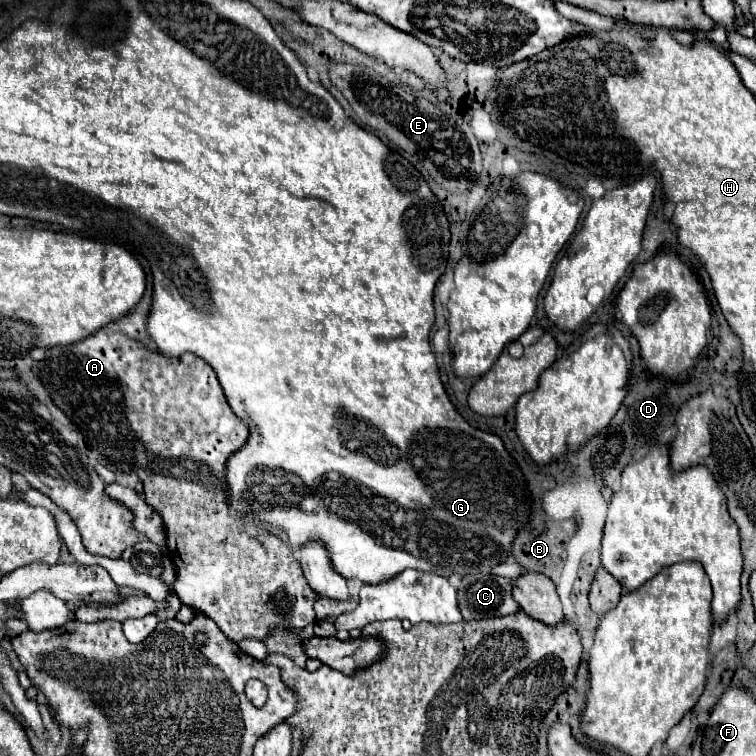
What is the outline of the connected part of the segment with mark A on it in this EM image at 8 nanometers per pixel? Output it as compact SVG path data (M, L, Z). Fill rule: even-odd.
M106 324L104 328L100 328L98 332L90 334L88 338L76 342L76 344L68 344L68 346L54 346L46 352L46 358L36 362L34 368L36 376L40 378L42 386L50 392L54 404L72 420L72 424L84 434L86 442L92 448L98 448L98 452L112 464L114 470L118 472L134 472L142 484L144 484L144 500L148 502L148 506L152 506L160 516L162 522L166 526L168 532L168 556L172 560L172 564L176 566L178 578L174 584L174 592L180 598L182 604L198 608L200 612L204 612L206 616L210 616L218 628L226 634L228 640L240 644L242 640L262 640L266 634L270 634L270 630L274 626L282 626L286 630L302 630L306 624L314 622L314 602L316 602L316 594L312 592L312 588L308 588L308 582L304 580L304 574L300 572L300 562L298 556L294 554L294 550L284 544L284 540L280 540L274 534L268 534L266 530L258 528L256 524L244 524L240 512L228 508L226 504L226 484L224 484L224 460L226 456L230 456L236 448L240 448L244 444L244 440L248 438L248 426L244 422L240 422L240 418L234 416L234 412L230 412L228 402L222 394L222 388L218 384L216 374L212 372L212 368L208 364L202 364L202 360L198 356L192 354L184 354L182 358L166 358L158 352L148 352L146 348L142 348L138 342L130 340L126 334L118 332L118 328L114 324Z

